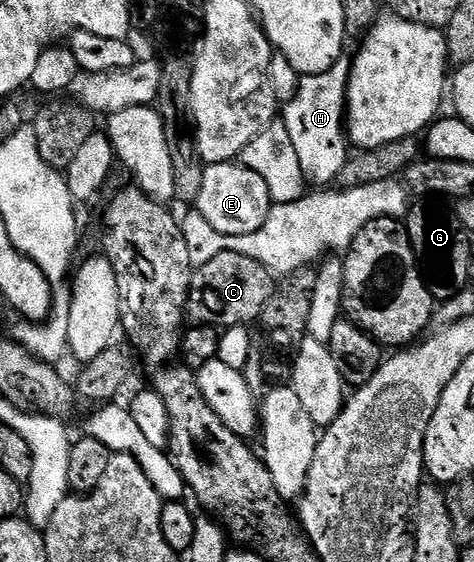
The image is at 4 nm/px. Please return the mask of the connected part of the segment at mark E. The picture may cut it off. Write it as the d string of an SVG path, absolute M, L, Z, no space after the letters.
M224 161L218 165L205 165L202 171L203 183L195 202L196 212L211 223L215 231L228 237L251 235L251 231L259 231L263 223L267 223L267 215L271 208L267 183L255 171L246 165Z

